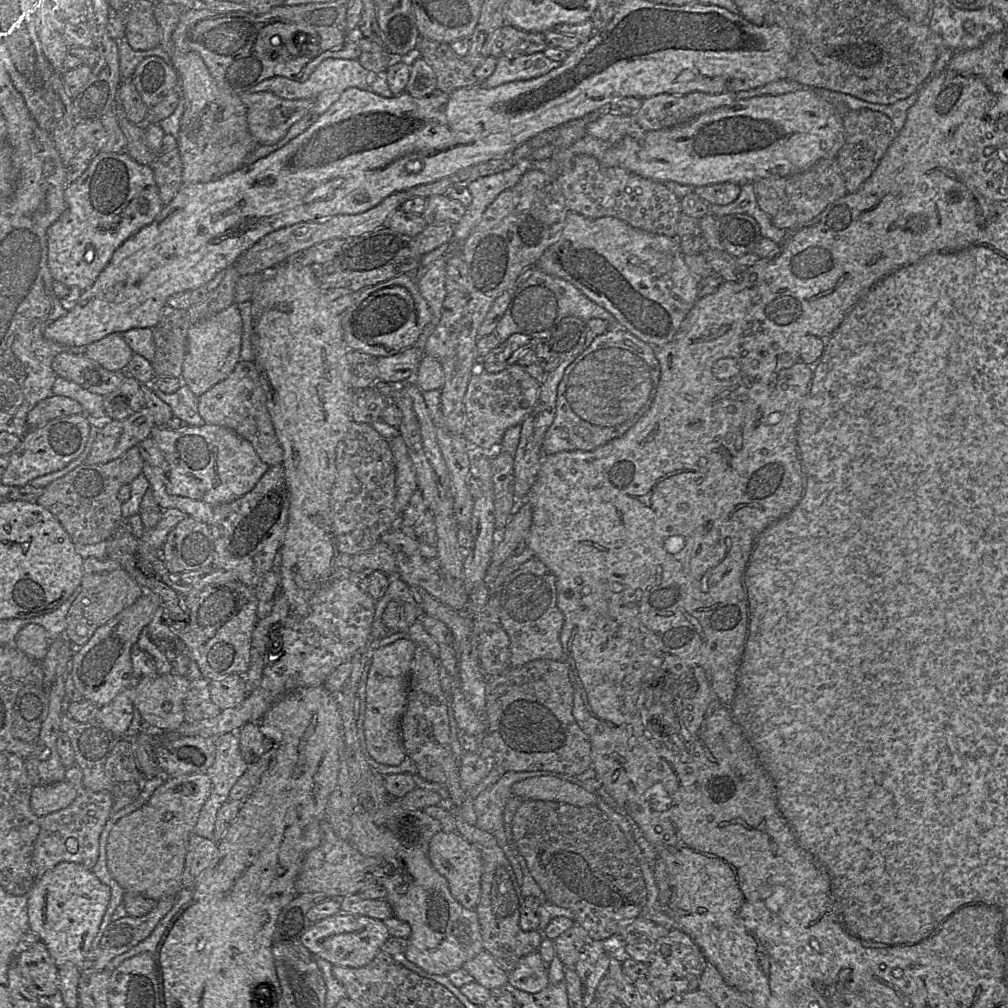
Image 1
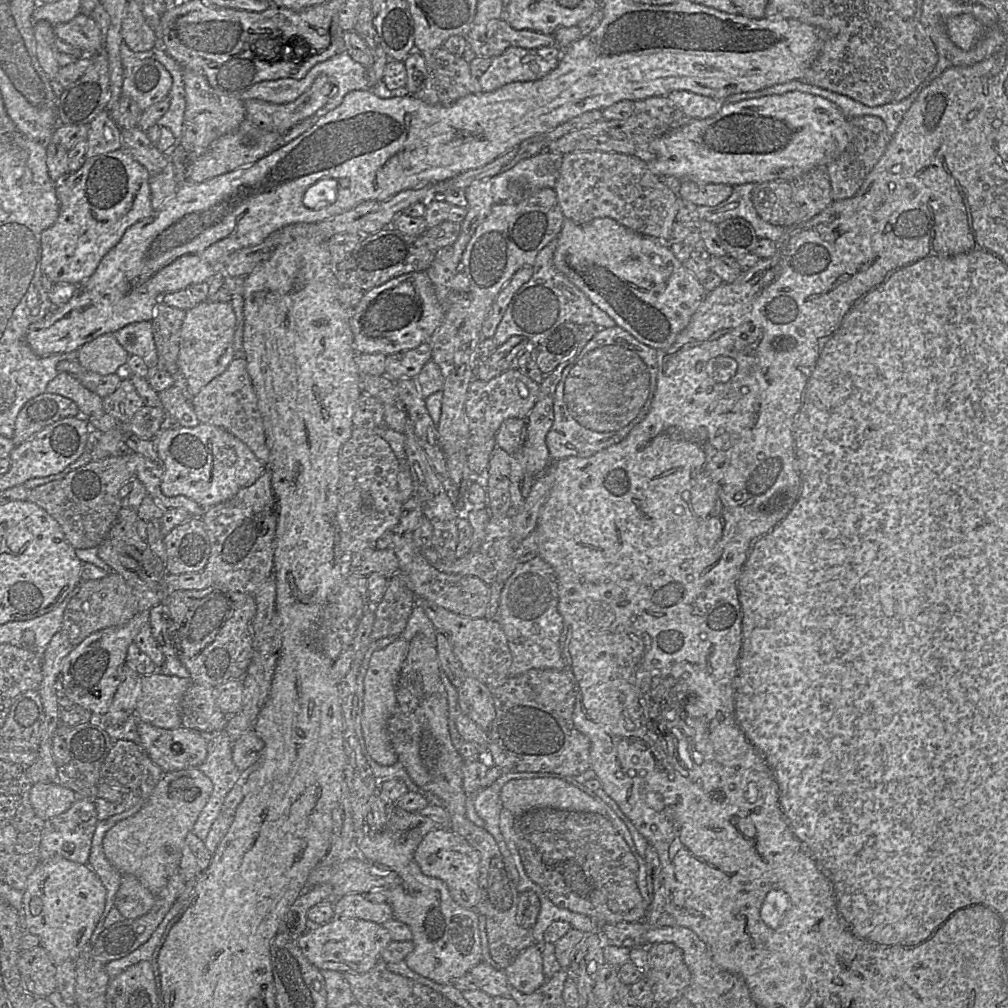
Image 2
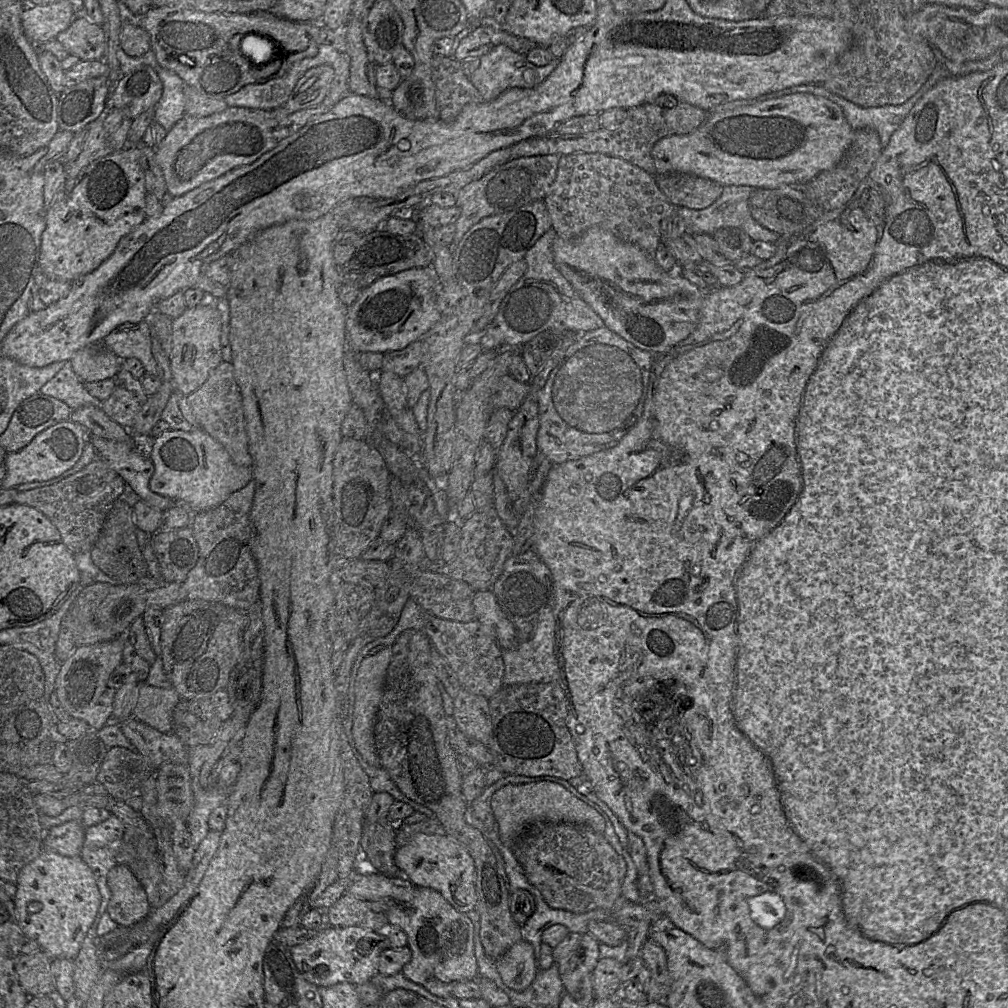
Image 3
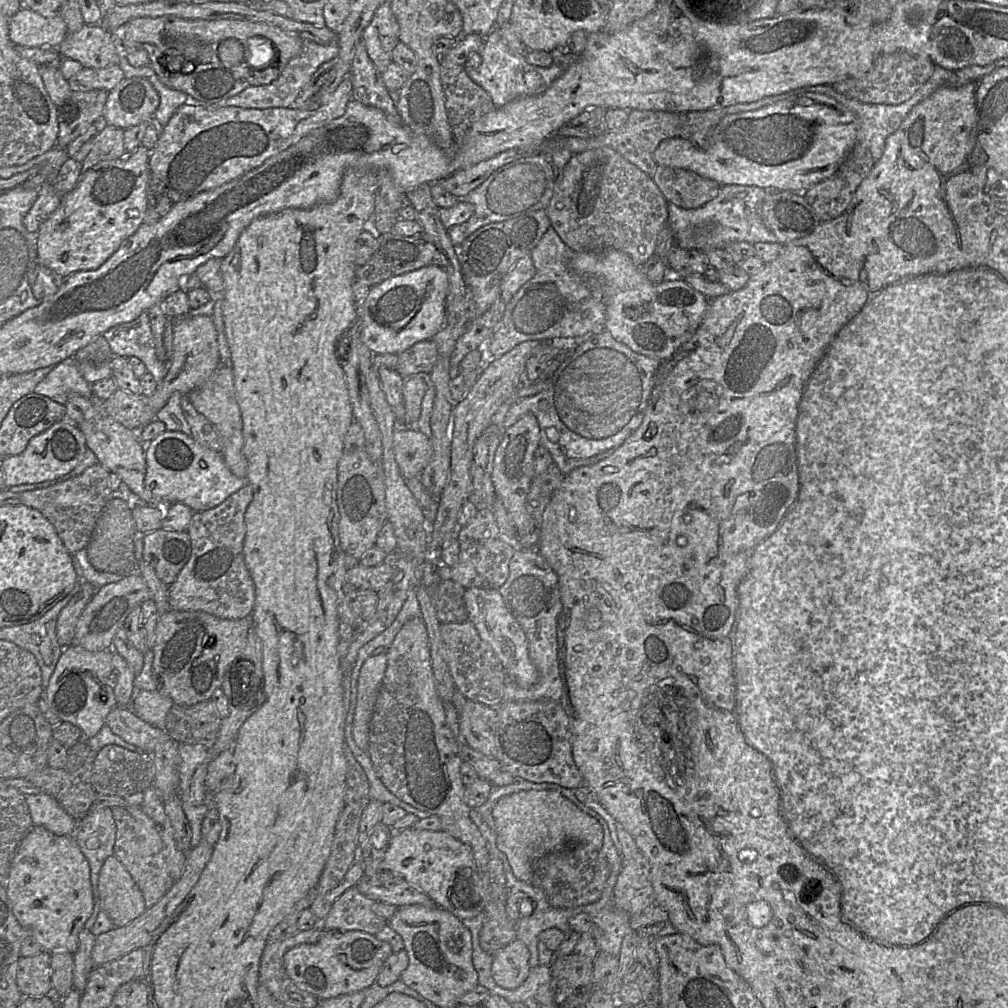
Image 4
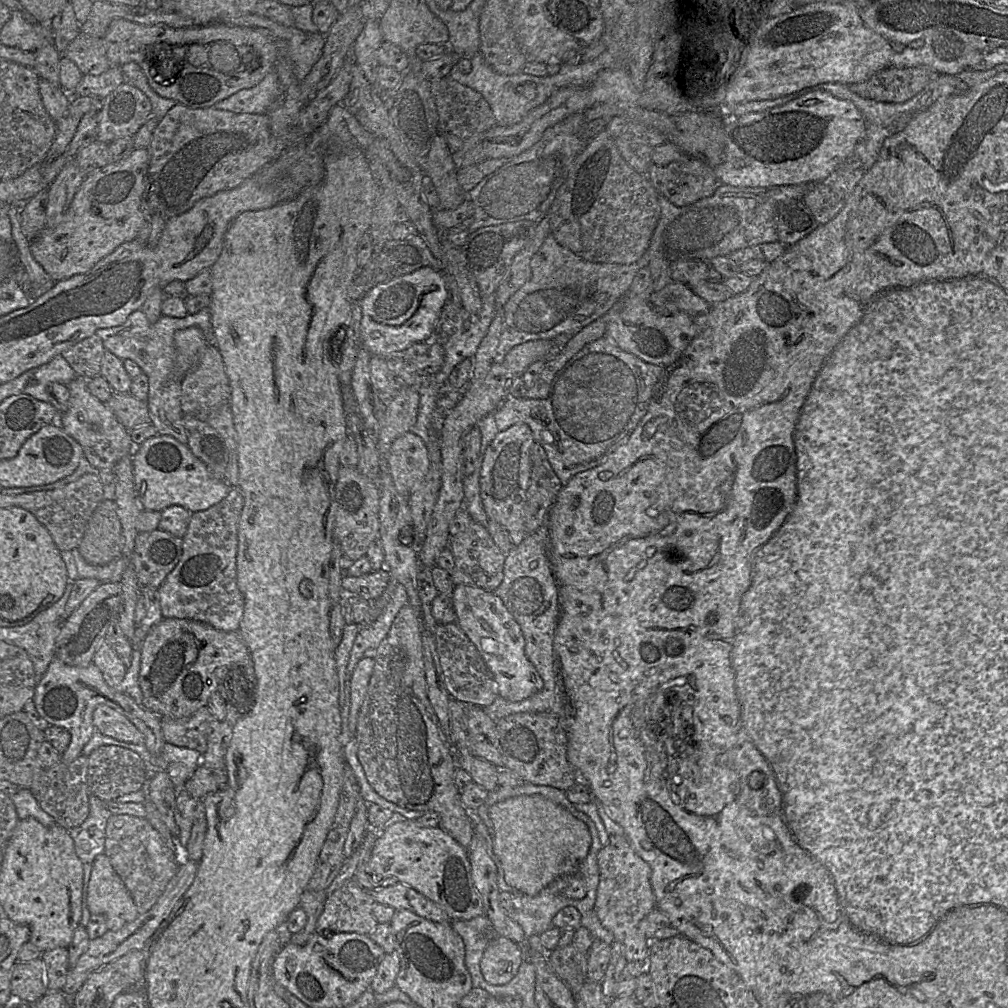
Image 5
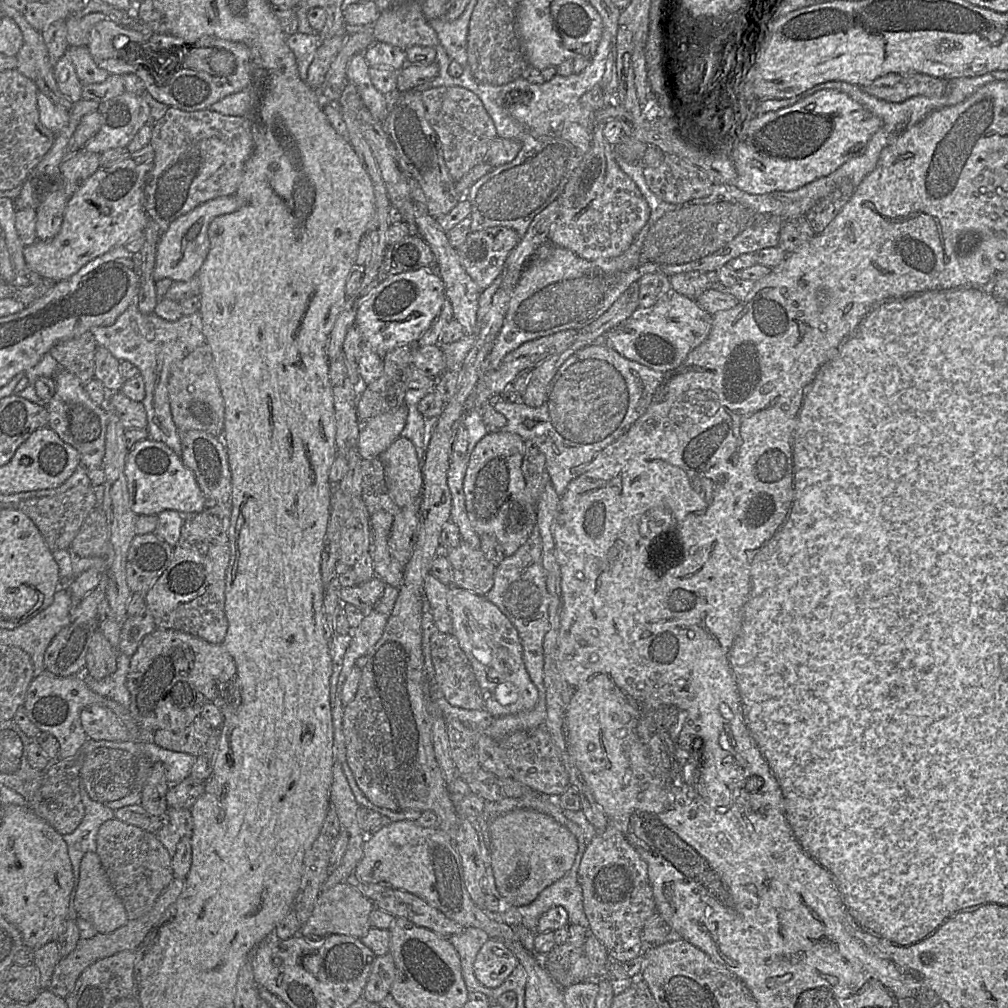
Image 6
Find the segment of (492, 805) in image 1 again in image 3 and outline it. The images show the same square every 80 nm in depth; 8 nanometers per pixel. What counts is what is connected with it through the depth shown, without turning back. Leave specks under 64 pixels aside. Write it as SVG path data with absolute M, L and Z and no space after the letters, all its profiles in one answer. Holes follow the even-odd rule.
M507 775L506 777L498 780L490 786L486 786L480 796L478 796L472 803L470 803L474 814L478 817L487 827L487 837L489 840L496 843L497 847L501 849L502 842L499 838L498 824L492 811L492 797L507 784L524 784L540 781L552 781L558 783L569 790L574 796L586 802L590 806L599 809L594 803L589 801L586 796L577 792L568 782L557 777L528 777L522 775Z

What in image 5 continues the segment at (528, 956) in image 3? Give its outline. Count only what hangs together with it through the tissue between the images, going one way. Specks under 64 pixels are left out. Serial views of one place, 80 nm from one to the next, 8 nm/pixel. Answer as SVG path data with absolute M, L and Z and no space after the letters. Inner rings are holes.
M496 936L486 947L480 968L489 984L503 986L515 977L522 962L521 947L508 938Z

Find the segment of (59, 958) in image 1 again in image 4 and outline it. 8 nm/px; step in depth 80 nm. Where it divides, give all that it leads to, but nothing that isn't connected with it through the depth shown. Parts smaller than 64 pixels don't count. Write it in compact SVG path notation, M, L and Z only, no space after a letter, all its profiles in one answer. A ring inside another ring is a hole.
M33 825L20 842L11 861L7 875L6 893L12 912L19 924L49 953L65 950L72 955L79 944L78 935L94 909L94 895L90 878L91 870L73 836L58 836L42 826Z

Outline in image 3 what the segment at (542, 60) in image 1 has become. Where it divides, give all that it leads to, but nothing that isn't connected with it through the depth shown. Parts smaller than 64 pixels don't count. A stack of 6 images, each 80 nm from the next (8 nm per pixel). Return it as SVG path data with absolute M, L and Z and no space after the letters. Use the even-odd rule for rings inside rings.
M500 44L492 48L488 53L480 57L481 63L477 70L470 76L470 81L477 88L484 101L492 101L496 99L502 92L509 88L532 88L542 83L558 66L560 59L553 59L545 66L537 66L530 63L526 58L526 54L520 54L504 44ZM527 69L531 69L537 73L534 82L526 82L523 74Z

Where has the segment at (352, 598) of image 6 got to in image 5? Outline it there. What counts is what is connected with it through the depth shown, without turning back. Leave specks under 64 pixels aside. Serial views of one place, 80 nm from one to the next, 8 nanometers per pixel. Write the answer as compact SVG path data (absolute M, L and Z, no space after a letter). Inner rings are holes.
M385 567L372 570L360 577L344 574L342 588L346 595L357 595L372 601L385 591L391 579L391 575Z

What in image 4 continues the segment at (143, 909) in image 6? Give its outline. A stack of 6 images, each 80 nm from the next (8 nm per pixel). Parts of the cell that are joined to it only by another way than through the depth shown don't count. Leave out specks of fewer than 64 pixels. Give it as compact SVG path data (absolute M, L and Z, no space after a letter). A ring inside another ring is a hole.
M116 806L111 808L116 824L116 841L113 856L115 856L131 874L141 890L146 908L155 905L173 884L166 866L164 845L154 822L142 811L141 806Z

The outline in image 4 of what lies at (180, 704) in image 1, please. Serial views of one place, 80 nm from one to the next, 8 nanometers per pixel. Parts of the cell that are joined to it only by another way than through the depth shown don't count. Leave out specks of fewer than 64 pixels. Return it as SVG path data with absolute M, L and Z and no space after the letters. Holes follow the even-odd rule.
M135 690L130 709L141 720L164 729L166 716L173 705L170 697L162 695L157 690Z

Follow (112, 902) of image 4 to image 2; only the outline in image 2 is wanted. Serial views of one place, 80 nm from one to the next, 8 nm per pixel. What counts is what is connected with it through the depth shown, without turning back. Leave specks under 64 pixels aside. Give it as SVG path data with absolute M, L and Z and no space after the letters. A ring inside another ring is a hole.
M121 875L114 907L119 910L124 919L135 919L147 914L152 909L154 902L155 895L135 876Z

